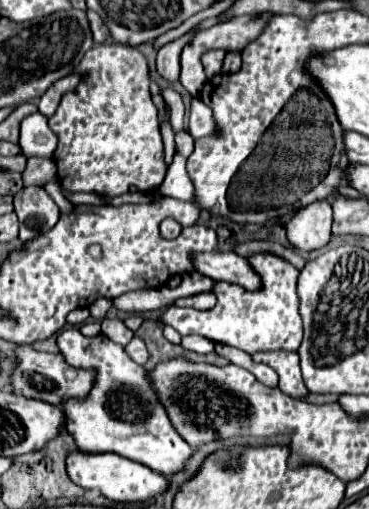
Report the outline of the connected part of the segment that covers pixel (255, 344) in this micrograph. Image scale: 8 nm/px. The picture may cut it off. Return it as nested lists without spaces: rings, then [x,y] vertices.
[[[253,254],[247,256],[247,262],[251,262],[251,268],[261,278],[261,288],[257,292],[249,292],[243,286],[229,282],[215,282],[213,286],[213,292],[217,296],[215,308],[199,312],[191,308],[169,306],[157,320],[163,326],[169,324],[181,336],[199,334],[211,342],[227,344],[247,354],[267,350],[297,350],[303,338],[303,326],[297,310],[299,298],[295,294],[299,270],[291,262],[275,254]]]

